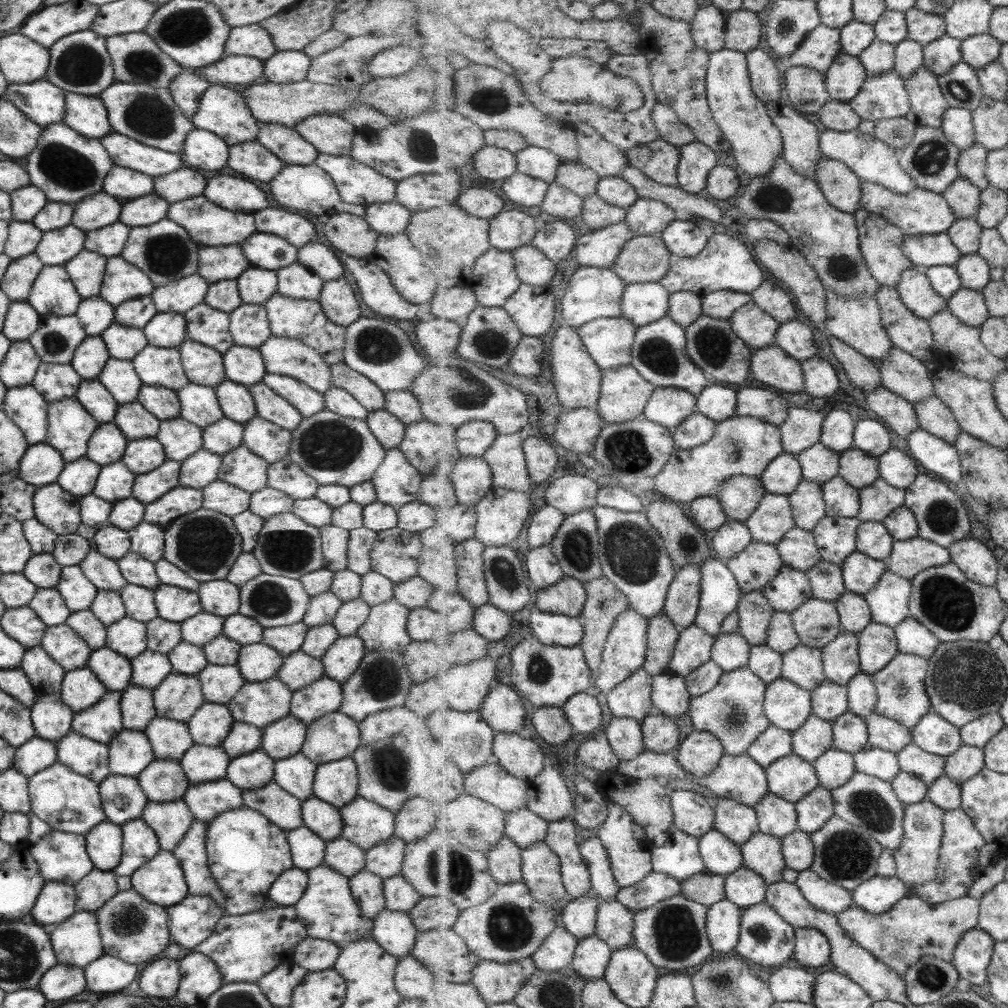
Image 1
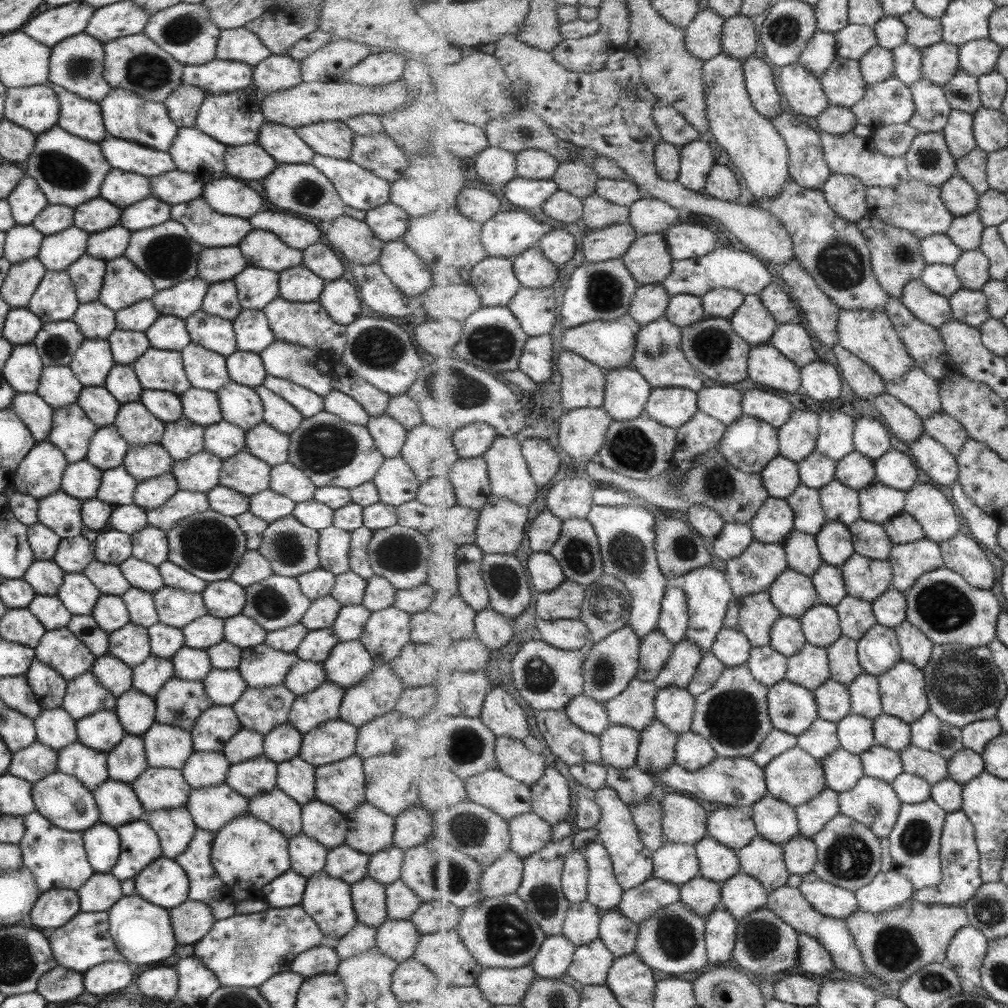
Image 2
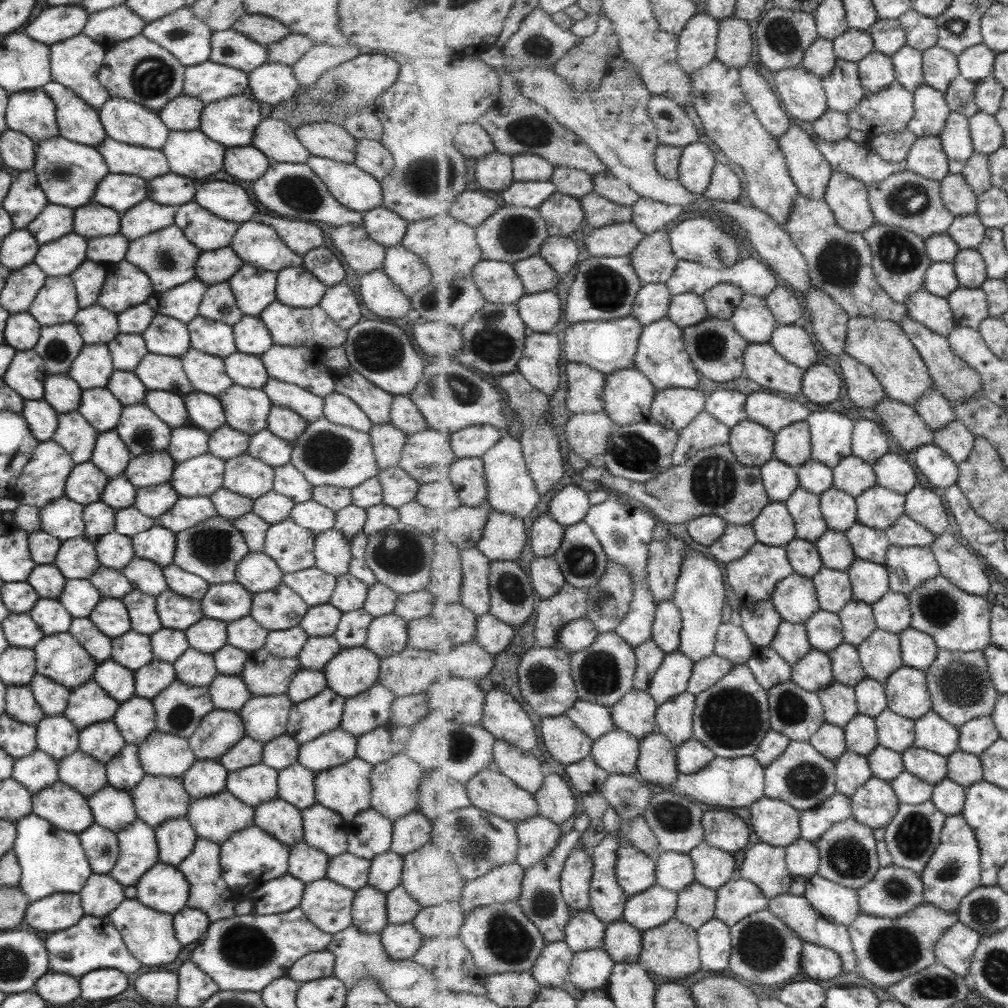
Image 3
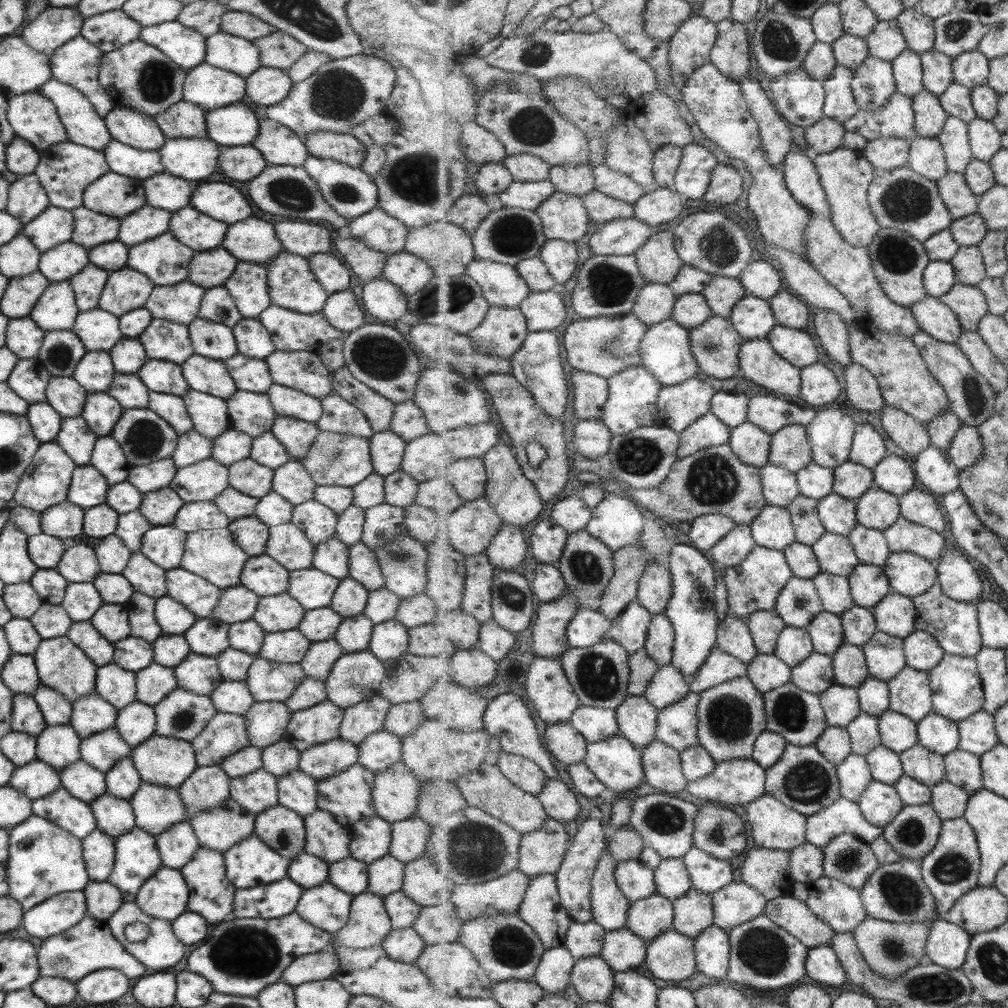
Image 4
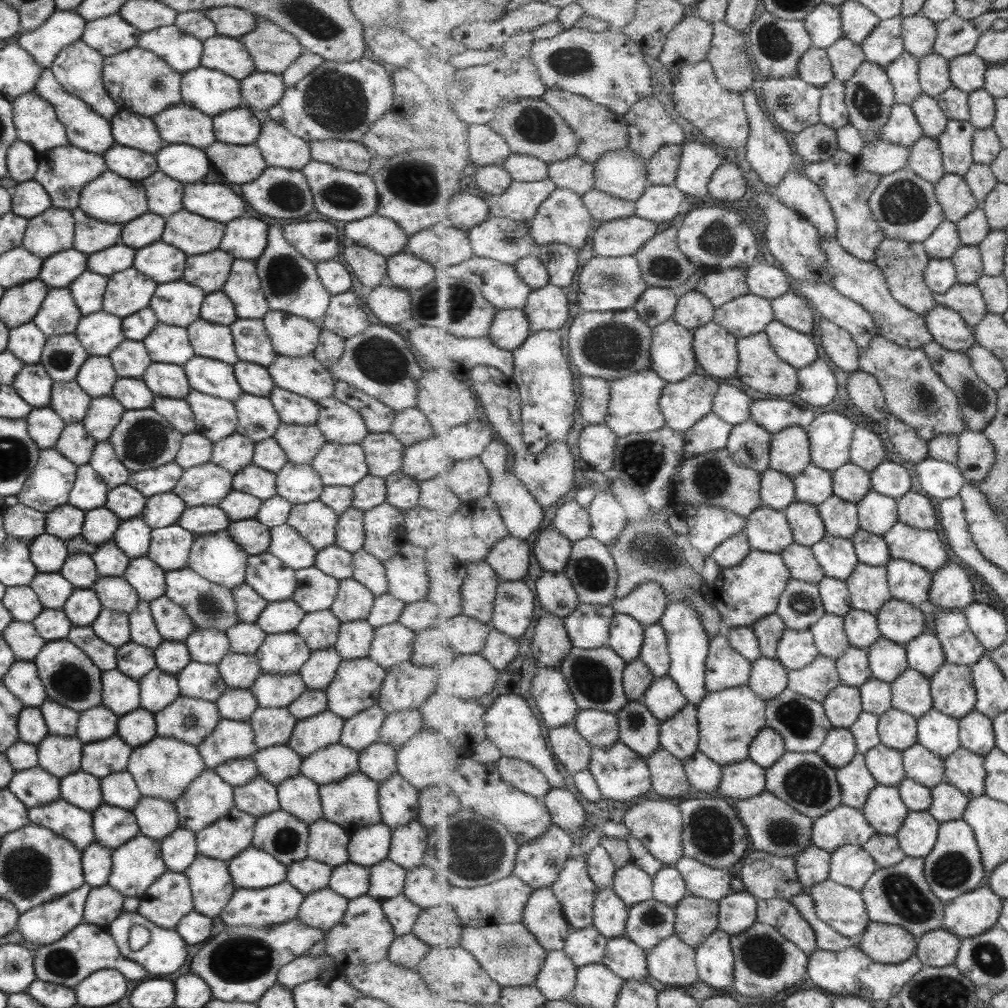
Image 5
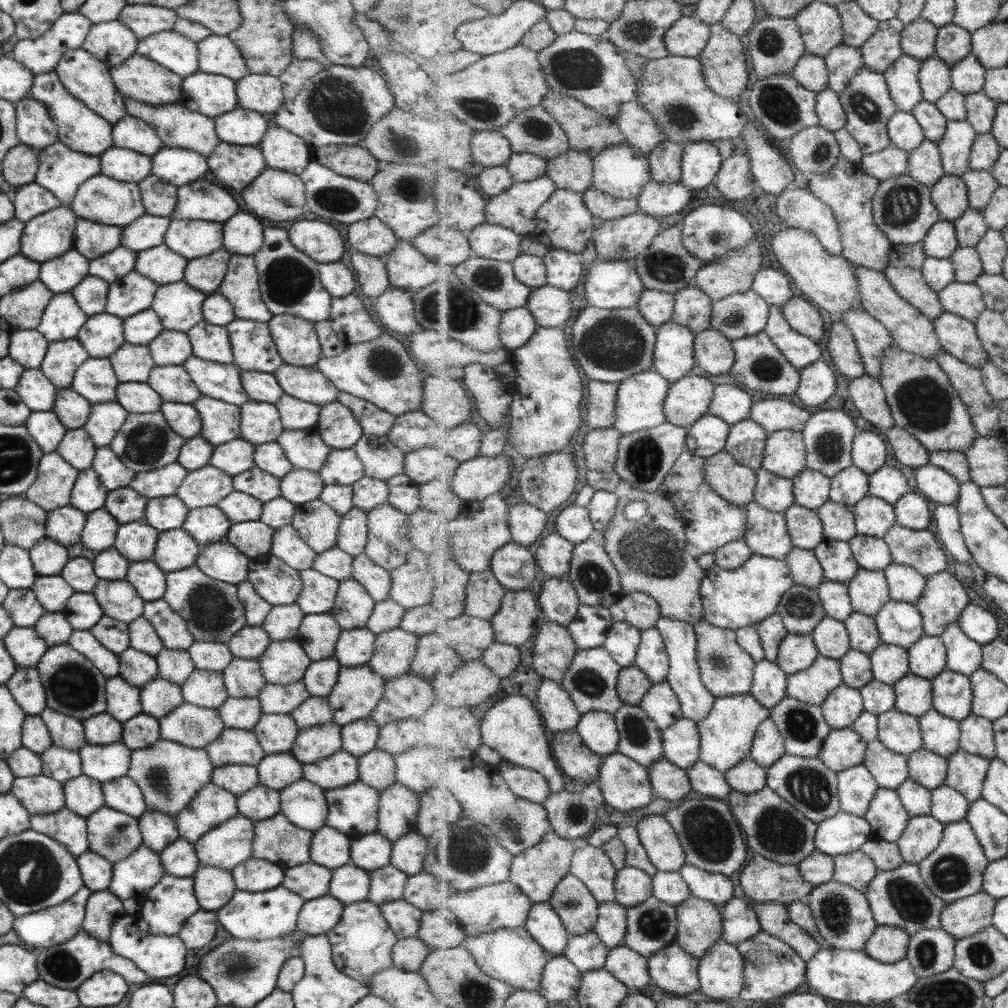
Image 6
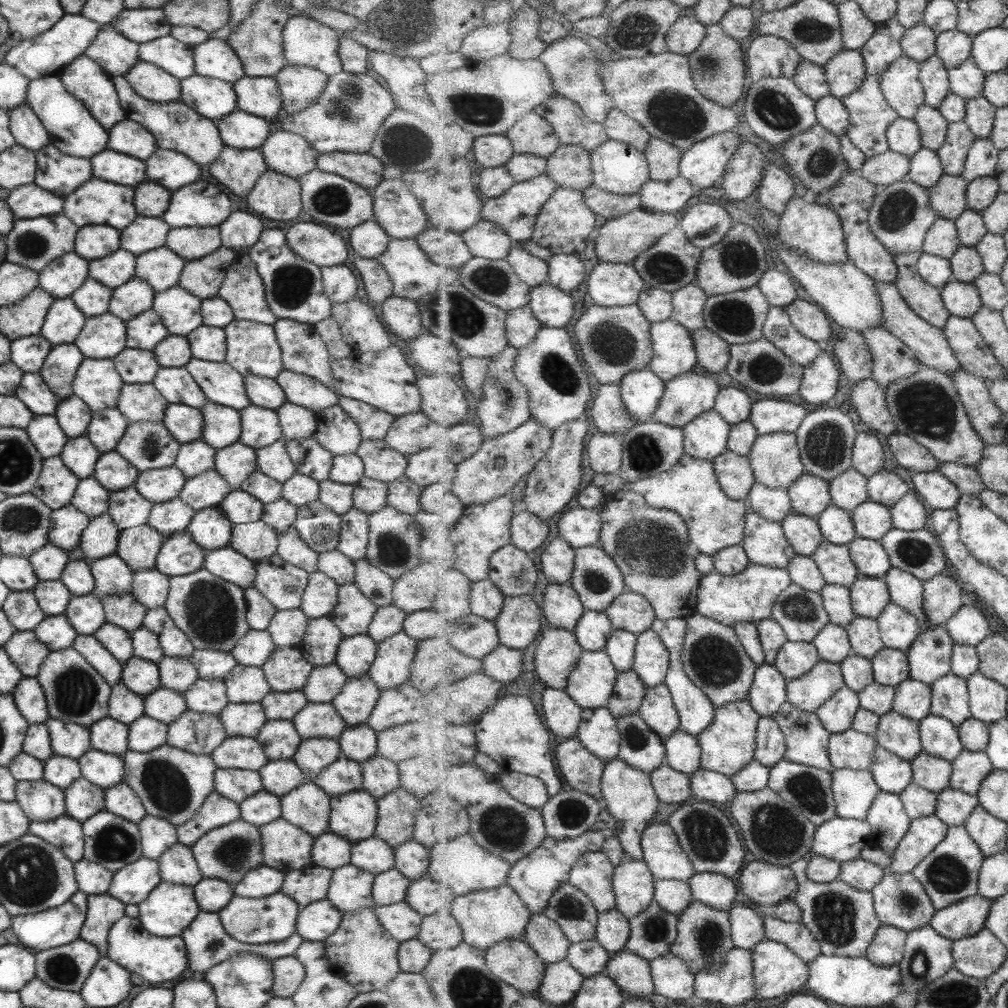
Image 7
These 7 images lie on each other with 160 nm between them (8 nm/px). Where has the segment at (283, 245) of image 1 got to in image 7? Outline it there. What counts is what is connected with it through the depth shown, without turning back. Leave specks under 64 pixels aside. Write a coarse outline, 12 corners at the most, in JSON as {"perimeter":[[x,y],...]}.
{"perimeter":[[232,210],[217,226],[220,246],[234,251],[255,244],[261,222]]}

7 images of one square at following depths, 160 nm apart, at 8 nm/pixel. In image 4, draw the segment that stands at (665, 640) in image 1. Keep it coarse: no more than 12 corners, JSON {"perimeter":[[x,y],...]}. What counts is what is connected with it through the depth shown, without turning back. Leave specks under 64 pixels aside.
{"perimeter":[[647,649],[630,655],[629,695],[641,696],[660,670]]}

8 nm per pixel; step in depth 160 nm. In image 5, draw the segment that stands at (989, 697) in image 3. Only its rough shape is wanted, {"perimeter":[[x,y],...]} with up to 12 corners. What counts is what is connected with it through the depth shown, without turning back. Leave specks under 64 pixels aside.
{"perimeter":[[947,660],[931,679],[936,710],[976,710],[971,666]]}

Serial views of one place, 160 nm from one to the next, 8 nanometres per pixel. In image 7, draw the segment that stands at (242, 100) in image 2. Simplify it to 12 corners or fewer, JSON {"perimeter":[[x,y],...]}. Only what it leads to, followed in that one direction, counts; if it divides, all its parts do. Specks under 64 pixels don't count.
{"perimeter":[[233,109],[216,122],[224,146],[259,149],[265,119]]}

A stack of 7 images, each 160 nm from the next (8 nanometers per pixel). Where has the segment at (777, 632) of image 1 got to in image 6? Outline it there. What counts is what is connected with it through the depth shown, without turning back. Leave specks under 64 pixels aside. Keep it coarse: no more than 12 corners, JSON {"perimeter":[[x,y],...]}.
{"perimeter":[[788,633],[776,663],[790,675],[820,651],[812,635]]}

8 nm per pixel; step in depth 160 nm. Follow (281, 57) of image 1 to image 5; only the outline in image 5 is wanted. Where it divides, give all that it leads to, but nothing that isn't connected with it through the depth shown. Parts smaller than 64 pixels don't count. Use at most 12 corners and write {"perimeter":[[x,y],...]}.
{"perimeter":[[255,71],[238,82],[251,110],[268,110],[283,97],[282,78]]}

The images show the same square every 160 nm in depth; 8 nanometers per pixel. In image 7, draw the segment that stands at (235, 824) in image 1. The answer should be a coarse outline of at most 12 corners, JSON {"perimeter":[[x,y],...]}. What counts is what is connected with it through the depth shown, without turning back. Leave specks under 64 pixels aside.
{"perimeter":[[262,864],[232,884],[232,894],[263,898],[279,891],[282,872]]}

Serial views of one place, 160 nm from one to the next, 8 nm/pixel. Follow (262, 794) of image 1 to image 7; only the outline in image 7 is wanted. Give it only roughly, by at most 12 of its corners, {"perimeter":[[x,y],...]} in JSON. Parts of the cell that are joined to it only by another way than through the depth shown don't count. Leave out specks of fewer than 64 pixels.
{"perimeter":[[278,818],[258,827],[262,864],[311,864],[314,837]]}

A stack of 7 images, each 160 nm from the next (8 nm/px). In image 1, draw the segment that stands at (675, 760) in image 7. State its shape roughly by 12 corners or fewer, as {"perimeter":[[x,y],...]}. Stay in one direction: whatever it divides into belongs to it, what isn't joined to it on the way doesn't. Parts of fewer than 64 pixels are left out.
{"perimeter":[[685,676],[654,677],[655,712],[676,720],[692,697]]}

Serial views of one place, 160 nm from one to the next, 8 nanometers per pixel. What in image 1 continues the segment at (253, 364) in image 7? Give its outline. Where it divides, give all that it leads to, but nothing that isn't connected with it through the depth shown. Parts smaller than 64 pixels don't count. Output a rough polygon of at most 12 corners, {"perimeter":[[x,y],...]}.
{"perimeter":[[240,303],[228,315],[233,344],[258,348],[271,335],[262,305]]}

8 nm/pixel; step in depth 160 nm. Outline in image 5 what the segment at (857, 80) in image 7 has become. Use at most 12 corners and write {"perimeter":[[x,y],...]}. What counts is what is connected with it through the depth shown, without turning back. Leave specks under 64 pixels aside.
{"perimeter":[[842,37],[827,49],[834,78],[847,82],[866,61],[861,44]]}

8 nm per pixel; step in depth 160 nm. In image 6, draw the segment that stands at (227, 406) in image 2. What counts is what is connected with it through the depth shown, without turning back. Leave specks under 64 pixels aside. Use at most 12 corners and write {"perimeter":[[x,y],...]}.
{"perimeter":[[247,399],[239,438],[255,446],[283,429],[274,404]]}

